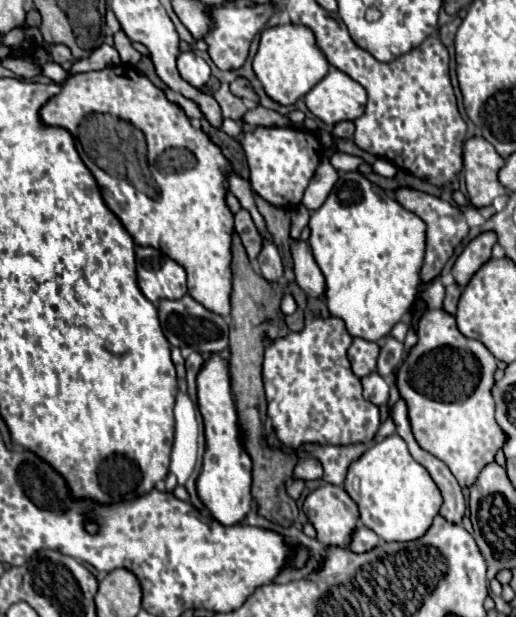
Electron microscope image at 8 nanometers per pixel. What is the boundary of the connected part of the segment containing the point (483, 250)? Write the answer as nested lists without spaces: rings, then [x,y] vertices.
[[[482,232],[462,250],[462,254],[458,256],[458,260],[452,268],[452,276],[456,278],[456,282],[460,286],[466,286],[470,282],[470,278],[474,276],[474,272],[492,256],[494,244],[496,244],[496,234]]]

